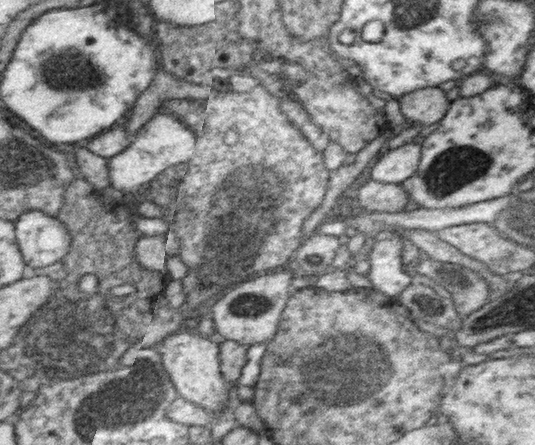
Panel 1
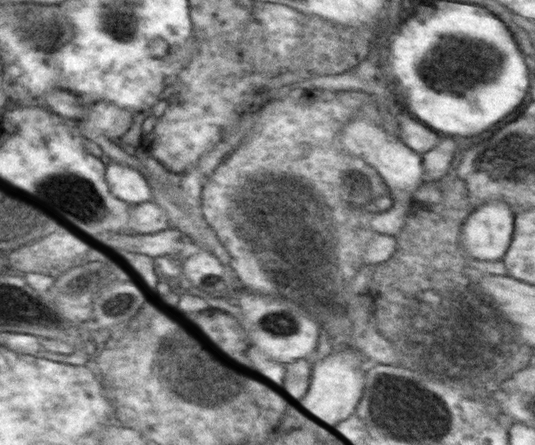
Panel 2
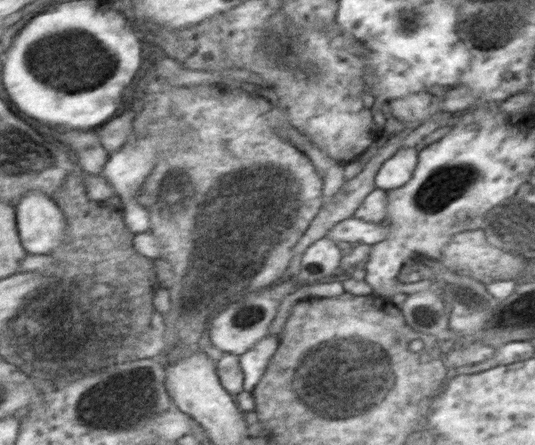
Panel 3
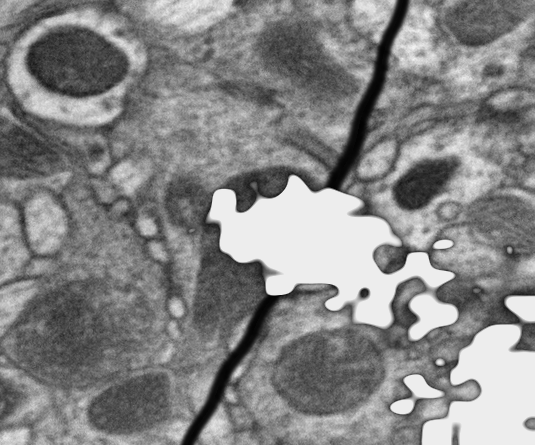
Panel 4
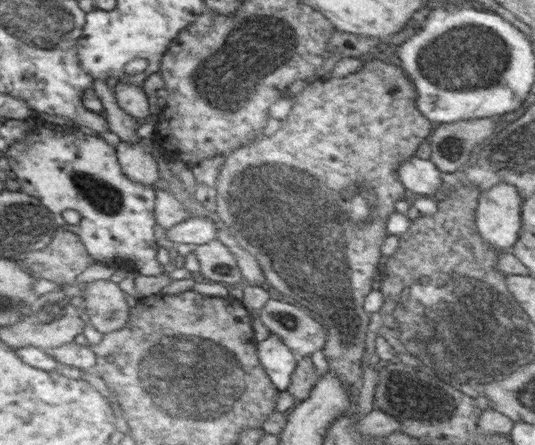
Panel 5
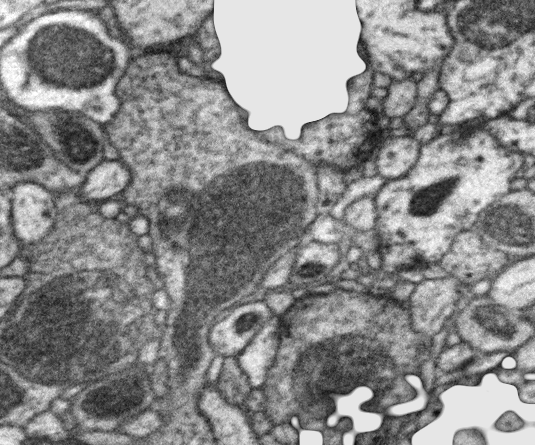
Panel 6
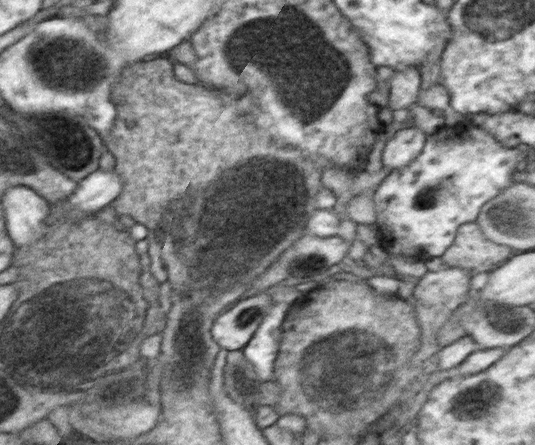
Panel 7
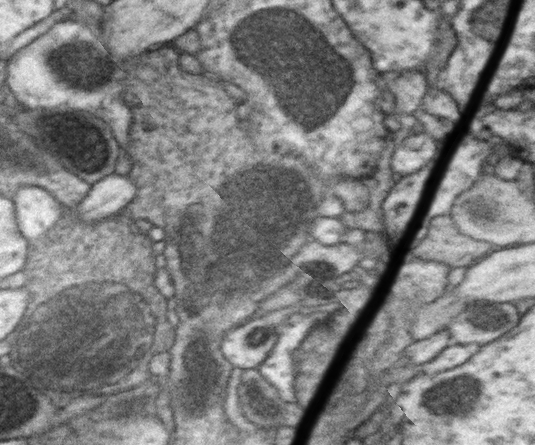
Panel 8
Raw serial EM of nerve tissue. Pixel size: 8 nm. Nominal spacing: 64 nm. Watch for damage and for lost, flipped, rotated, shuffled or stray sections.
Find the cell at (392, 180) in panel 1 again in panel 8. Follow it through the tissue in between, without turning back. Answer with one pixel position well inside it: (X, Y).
(413, 151)

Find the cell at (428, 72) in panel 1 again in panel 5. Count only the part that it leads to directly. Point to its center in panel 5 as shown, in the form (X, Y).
(149, 14)

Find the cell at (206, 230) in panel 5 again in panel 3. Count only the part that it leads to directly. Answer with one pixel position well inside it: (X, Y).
(353, 230)

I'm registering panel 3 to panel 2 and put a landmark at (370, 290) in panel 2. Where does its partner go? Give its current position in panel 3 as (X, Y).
(159, 285)

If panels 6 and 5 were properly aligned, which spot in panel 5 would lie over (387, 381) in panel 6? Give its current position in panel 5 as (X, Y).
(147, 381)

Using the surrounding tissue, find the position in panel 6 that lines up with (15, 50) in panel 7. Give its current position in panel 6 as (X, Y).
(19, 43)

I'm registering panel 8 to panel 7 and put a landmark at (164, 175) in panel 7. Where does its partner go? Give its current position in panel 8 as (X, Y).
(184, 179)

